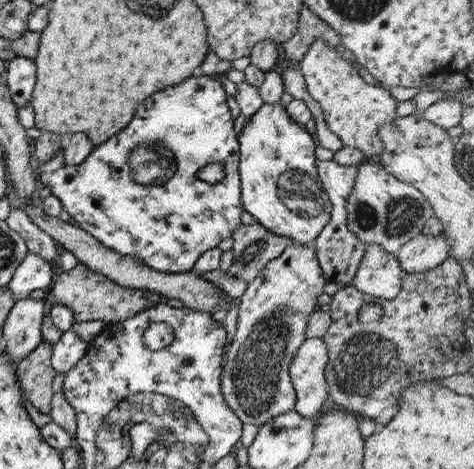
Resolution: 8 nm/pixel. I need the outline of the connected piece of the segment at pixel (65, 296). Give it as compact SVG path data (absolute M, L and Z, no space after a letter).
M81 263L56 274L55 281L52 281L47 289L47 295L52 299L53 305L67 307L75 322L99 320L105 324L121 322L141 311L150 309L157 304L156 302L161 296L147 289L120 286Z

